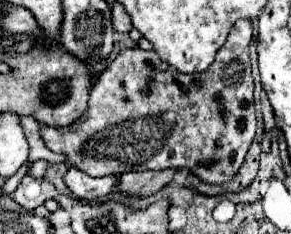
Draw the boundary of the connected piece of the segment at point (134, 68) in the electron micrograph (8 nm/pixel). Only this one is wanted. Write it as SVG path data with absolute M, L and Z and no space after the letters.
M238 20L226 38L226 44L222 50L218 50L216 62L210 64L210 70L202 70L202 74L178 74L178 70L162 62L154 50L126 48L100 74L90 92L86 114L78 118L78 122L72 122L64 128L50 128L42 124L40 134L50 150L64 152L70 164L90 176L122 174L134 170L188 168L204 182L222 184L238 172L256 134L256 114L252 102L254 84L248 56L250 38L250 20Z

